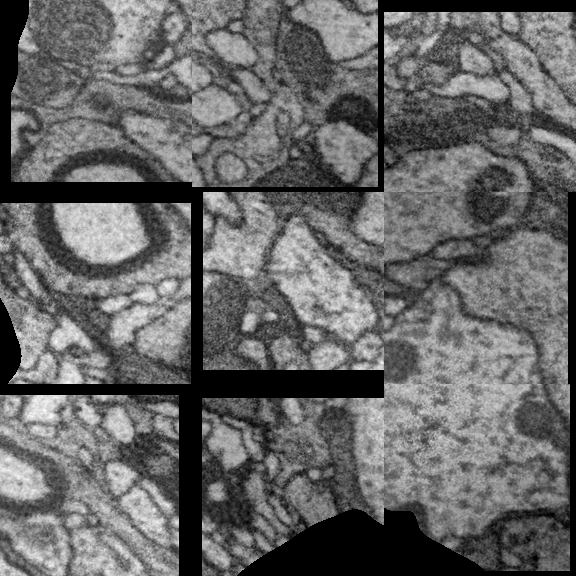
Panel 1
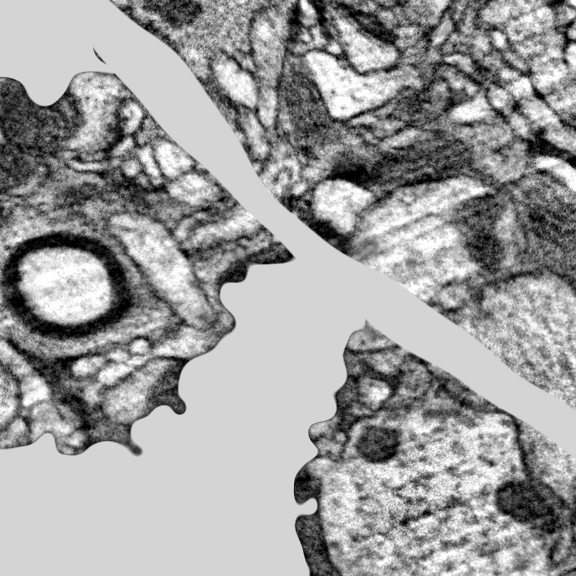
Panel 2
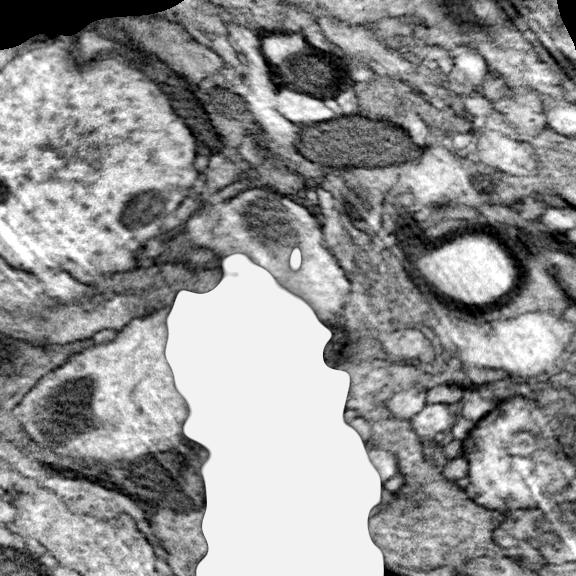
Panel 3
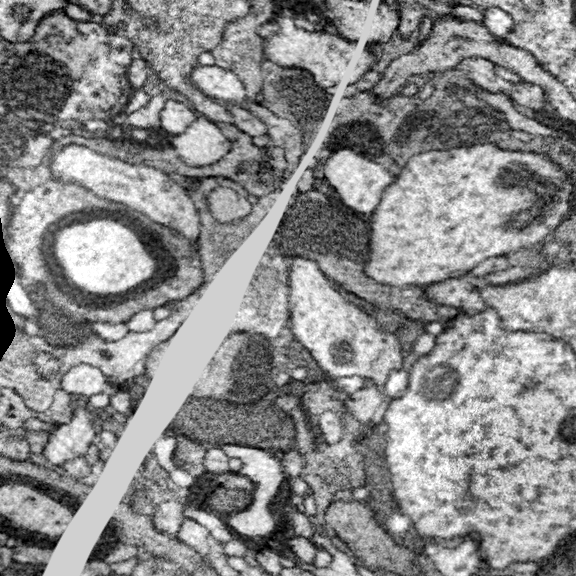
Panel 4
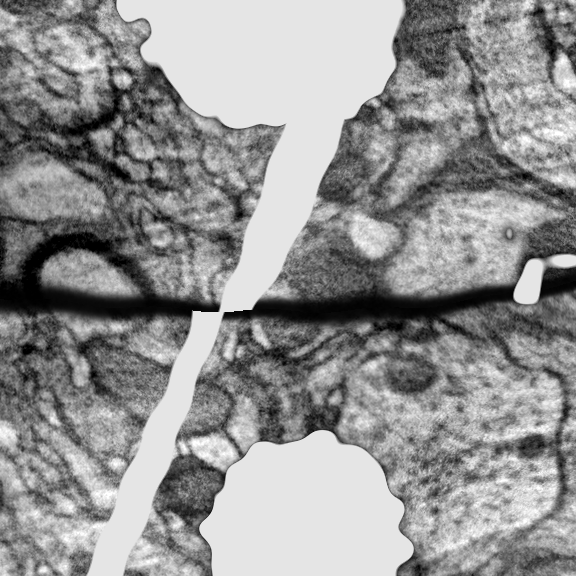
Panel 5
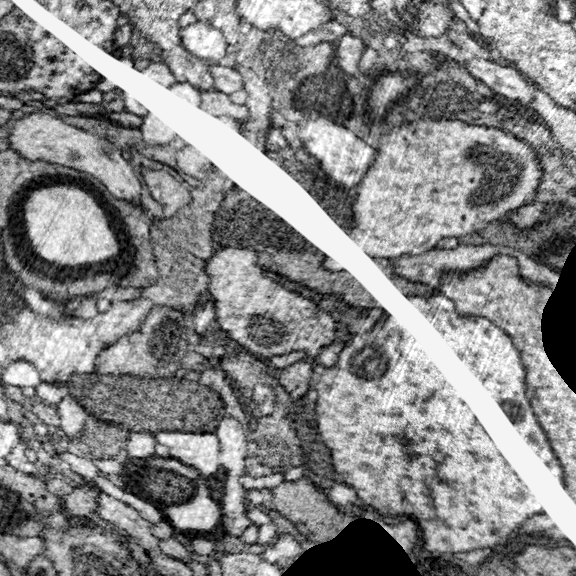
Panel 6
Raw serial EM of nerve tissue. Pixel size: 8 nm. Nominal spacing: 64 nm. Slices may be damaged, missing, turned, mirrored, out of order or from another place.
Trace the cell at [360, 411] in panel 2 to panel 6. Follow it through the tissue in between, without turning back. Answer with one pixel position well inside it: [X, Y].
[361, 325]

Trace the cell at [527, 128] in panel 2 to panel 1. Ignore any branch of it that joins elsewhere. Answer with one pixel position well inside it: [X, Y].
[522, 100]

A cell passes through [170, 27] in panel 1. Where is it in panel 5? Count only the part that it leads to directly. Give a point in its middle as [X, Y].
[122, 80]

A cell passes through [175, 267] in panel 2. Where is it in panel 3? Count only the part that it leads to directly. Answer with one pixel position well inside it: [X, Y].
[528, 343]

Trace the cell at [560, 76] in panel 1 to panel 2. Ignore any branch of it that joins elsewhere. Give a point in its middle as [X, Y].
[529, 19]

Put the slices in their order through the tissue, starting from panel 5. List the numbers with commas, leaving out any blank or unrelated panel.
5, 3, 6, 4, 1, 2

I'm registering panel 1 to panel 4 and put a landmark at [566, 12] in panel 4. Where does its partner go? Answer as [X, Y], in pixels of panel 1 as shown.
[570, 17]

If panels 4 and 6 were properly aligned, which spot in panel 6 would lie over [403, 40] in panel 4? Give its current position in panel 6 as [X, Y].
[378, 2]

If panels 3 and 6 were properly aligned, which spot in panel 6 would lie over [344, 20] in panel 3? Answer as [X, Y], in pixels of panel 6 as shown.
[120, 529]

